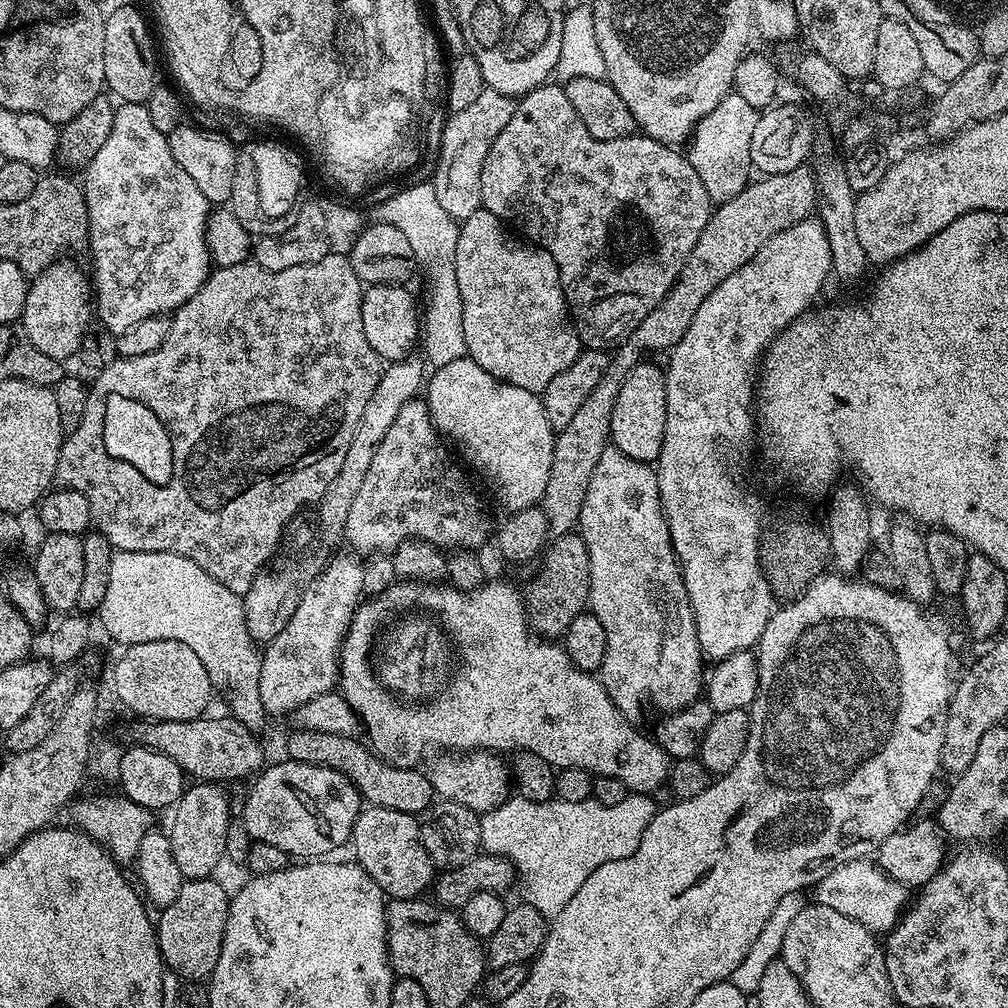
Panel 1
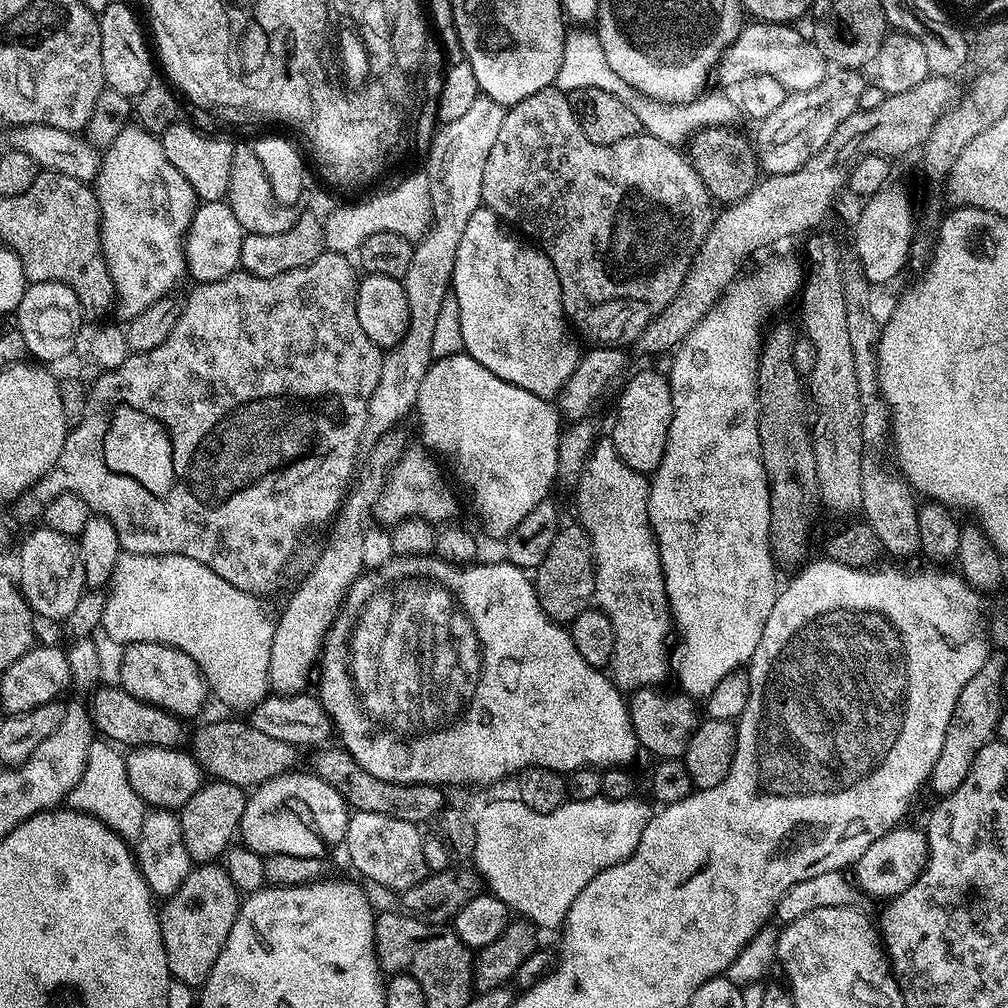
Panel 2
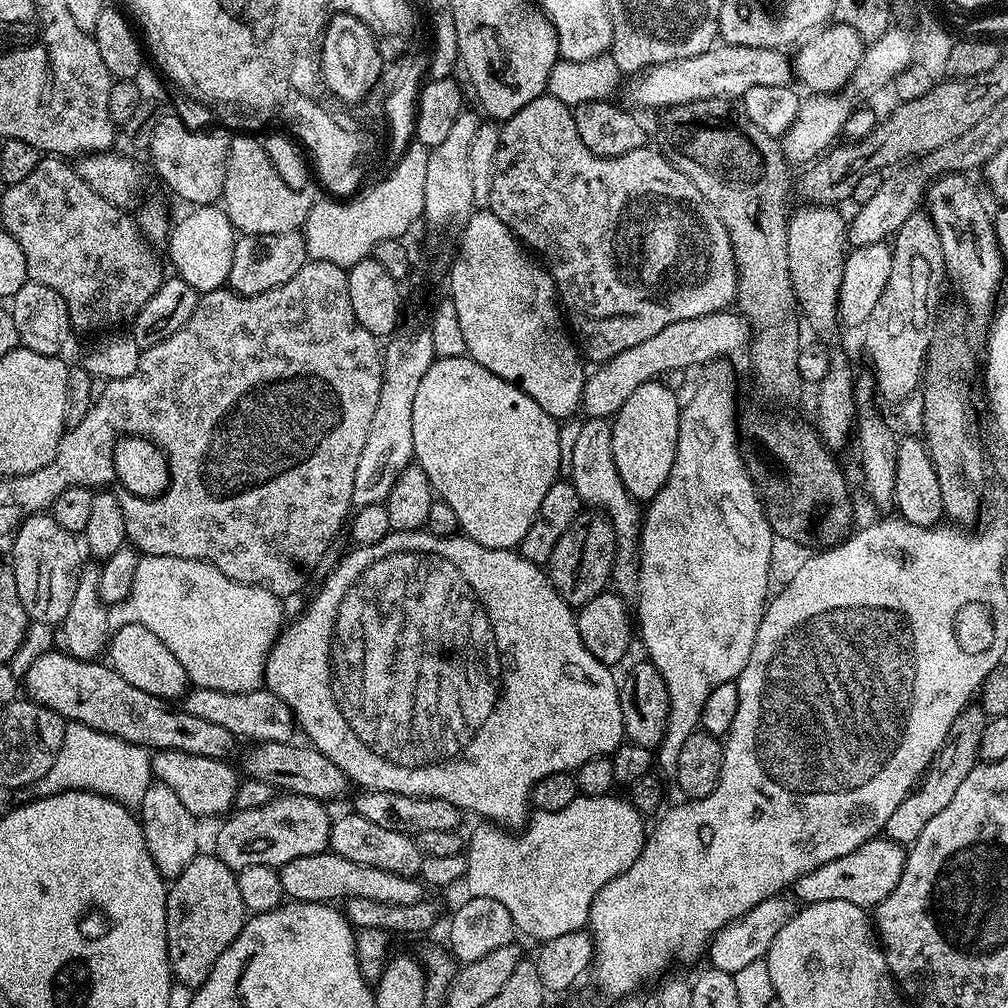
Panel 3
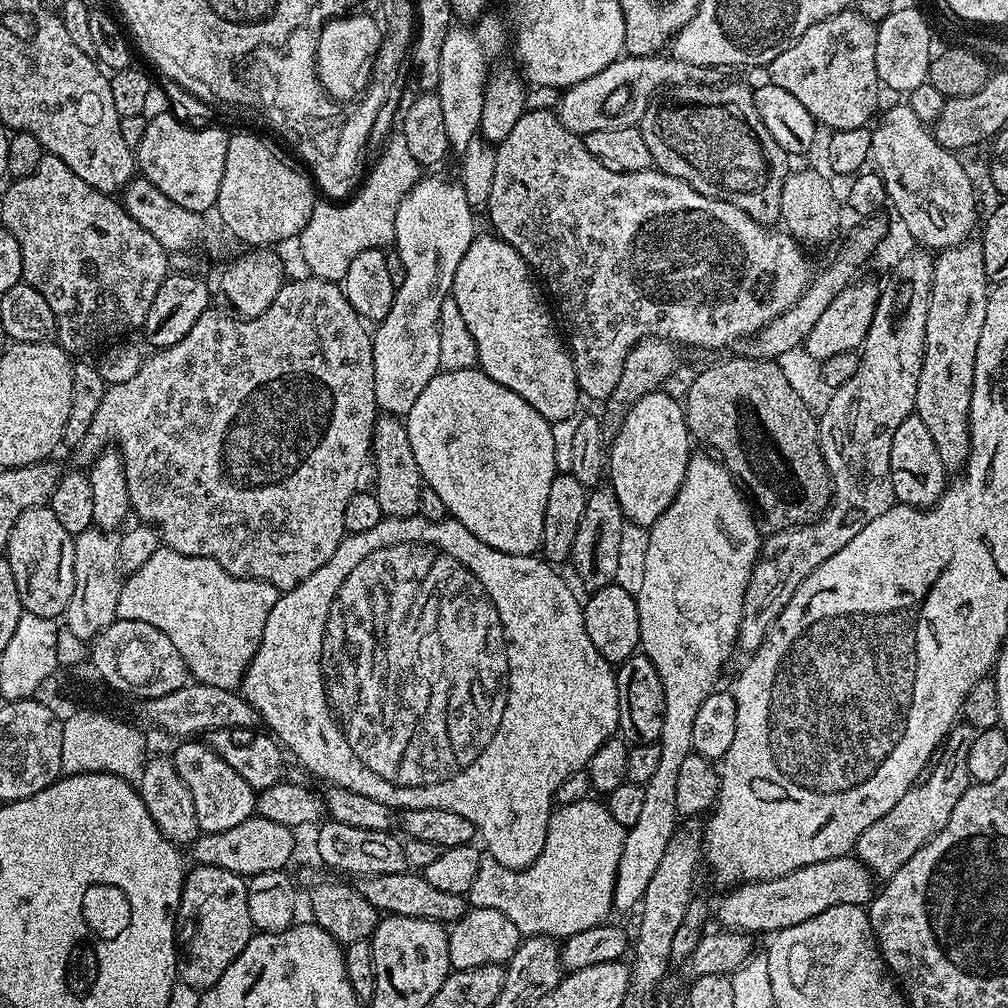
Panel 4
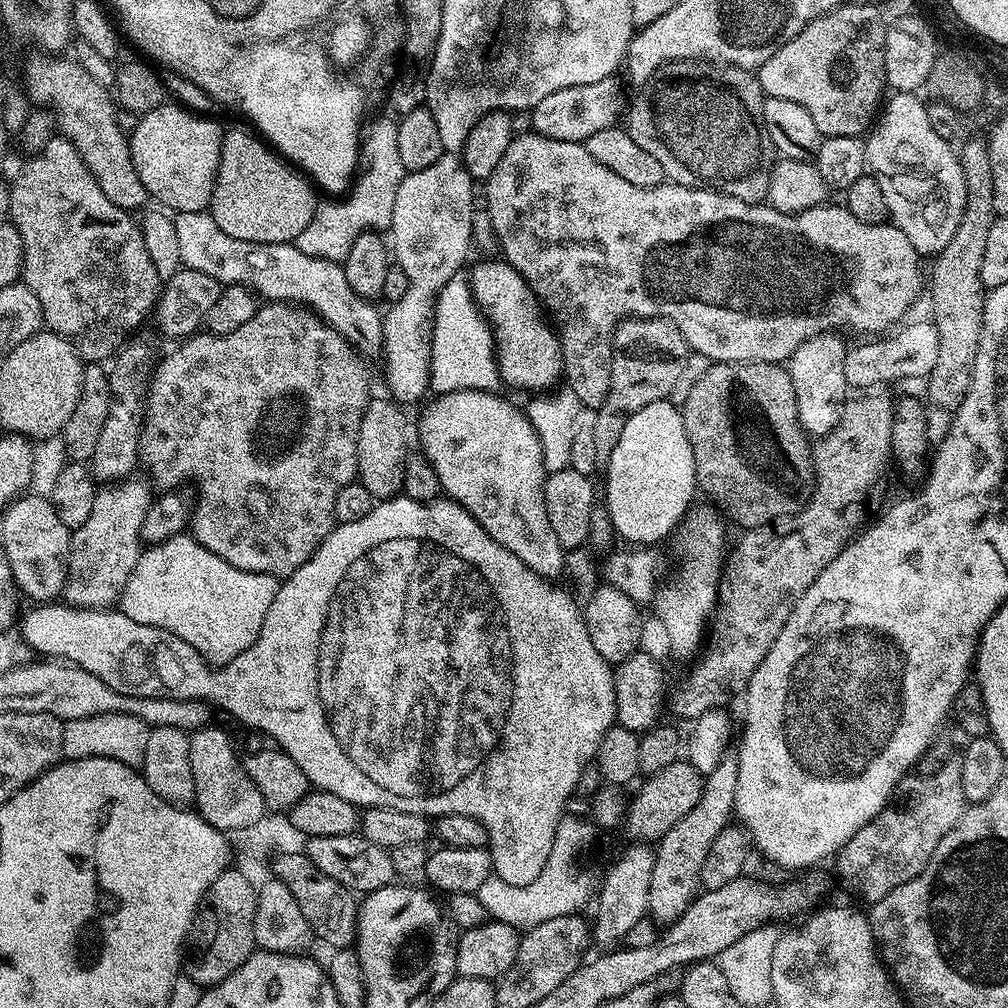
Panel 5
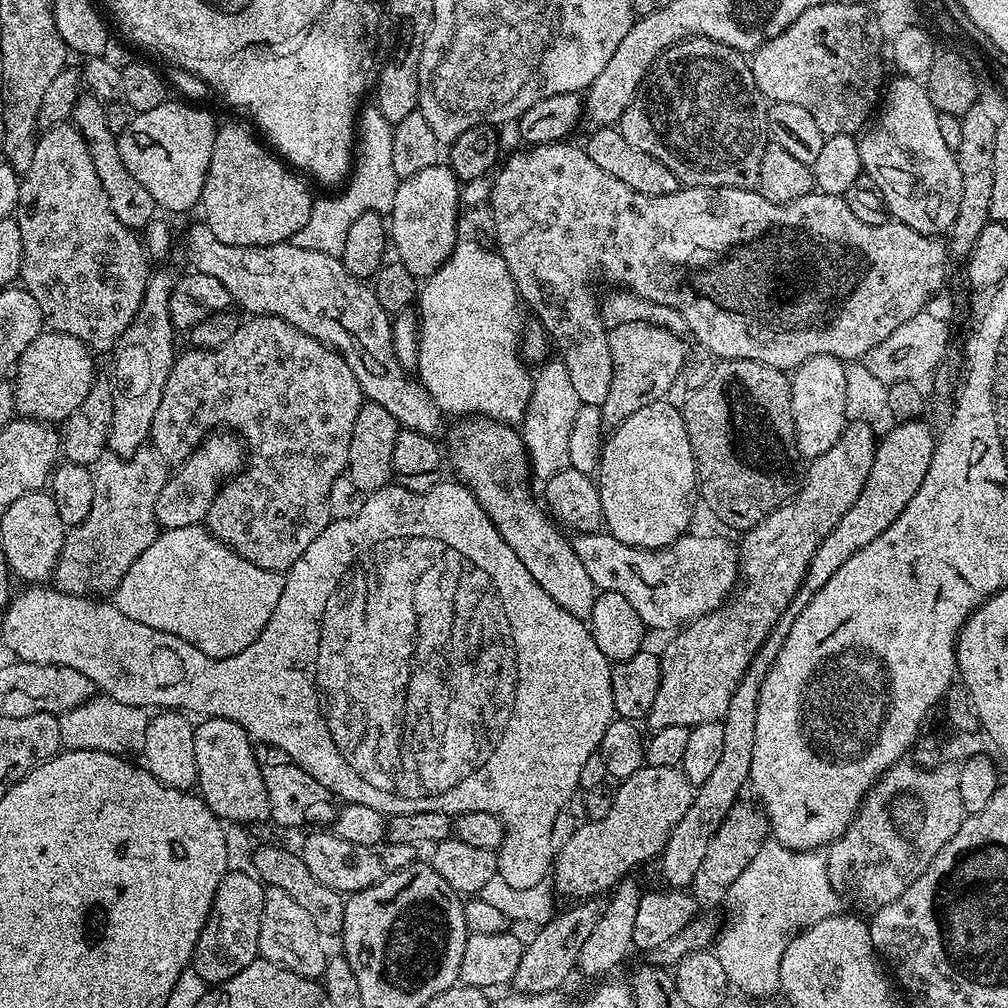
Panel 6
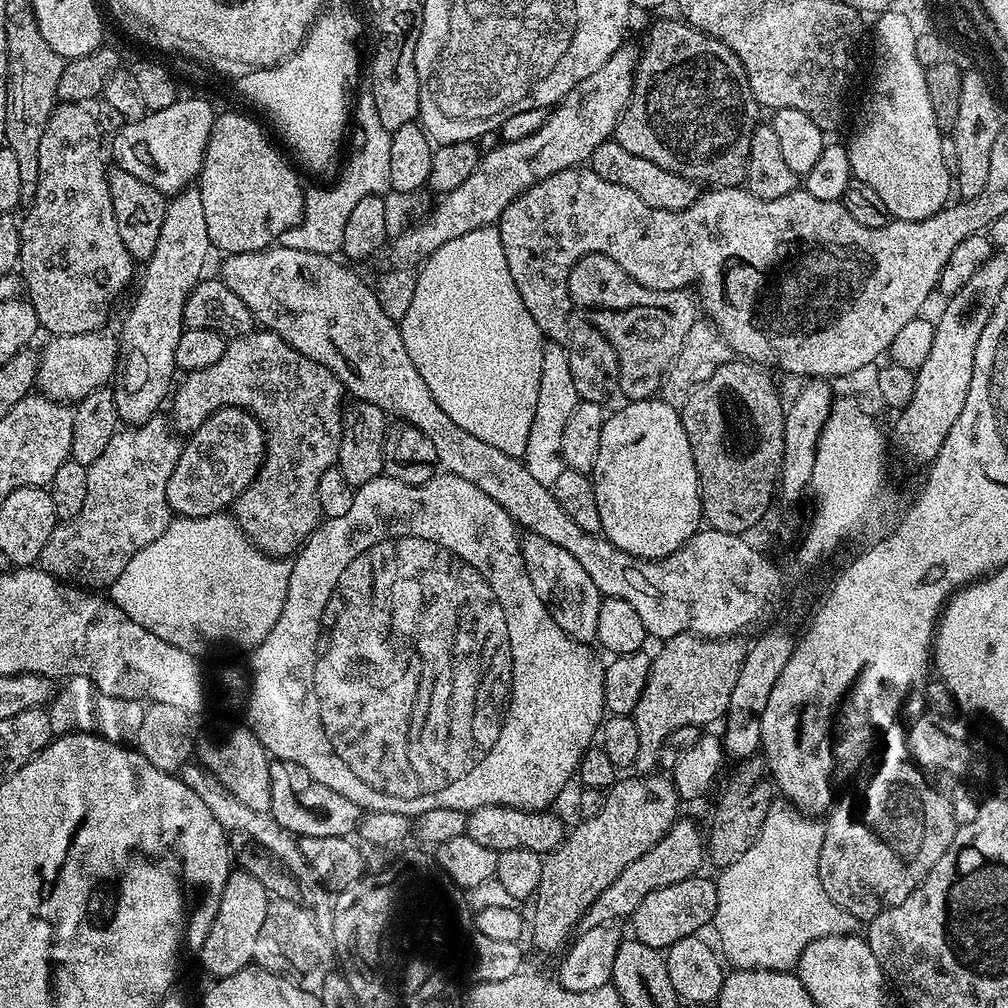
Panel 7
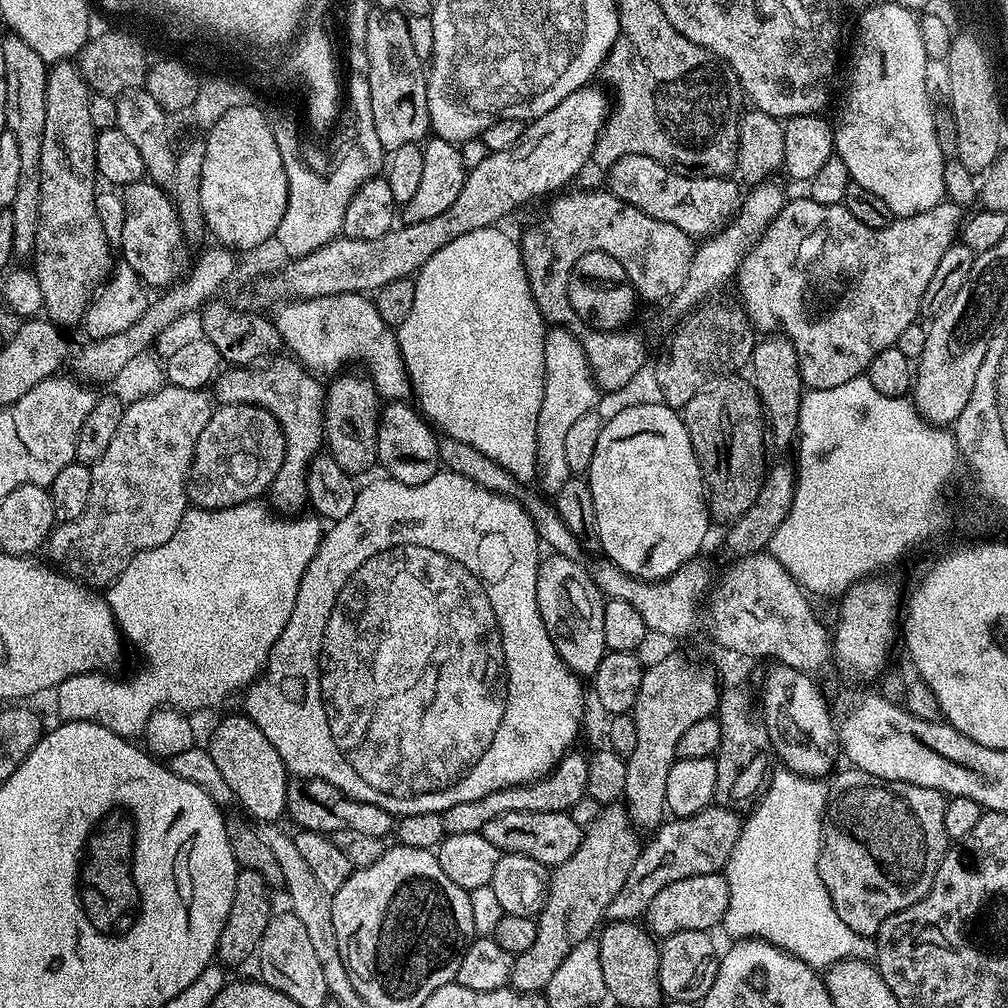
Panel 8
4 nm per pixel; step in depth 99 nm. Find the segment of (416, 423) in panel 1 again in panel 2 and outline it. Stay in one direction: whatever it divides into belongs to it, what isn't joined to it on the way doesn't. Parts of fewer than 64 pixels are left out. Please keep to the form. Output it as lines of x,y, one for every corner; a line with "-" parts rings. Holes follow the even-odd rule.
427,451
408,452
395,466
394,472
387,477
385,491
380,496
378,516
385,520
388,526
410,516
421,516
424,520
433,522
448,522
456,512
456,496
452,488
444,484
444,476
436,472
437,461

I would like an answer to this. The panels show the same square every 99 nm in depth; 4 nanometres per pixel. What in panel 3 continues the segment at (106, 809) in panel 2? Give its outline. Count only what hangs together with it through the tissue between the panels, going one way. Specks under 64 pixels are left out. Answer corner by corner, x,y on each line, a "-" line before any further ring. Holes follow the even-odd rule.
68,722
64,725
64,737
58,750
58,758
54,758
54,766
50,766
48,773
34,785
34,792
37,797
53,796
59,792
93,792
136,810
139,809
142,798
146,798
146,790
150,790
154,782
152,757
153,753
141,744
114,738
114,734
102,734
102,730
94,730
85,724

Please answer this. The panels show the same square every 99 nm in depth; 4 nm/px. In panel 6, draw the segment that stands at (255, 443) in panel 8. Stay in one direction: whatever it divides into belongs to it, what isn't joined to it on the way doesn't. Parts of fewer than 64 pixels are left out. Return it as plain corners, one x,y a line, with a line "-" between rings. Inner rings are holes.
217,430
207,436
204,441
184,459
169,475
162,486
162,494
158,494
158,502
154,502
156,523
161,529
178,526
203,525
208,519
208,505
220,490
220,485
240,475
246,467
246,449
243,440
231,430

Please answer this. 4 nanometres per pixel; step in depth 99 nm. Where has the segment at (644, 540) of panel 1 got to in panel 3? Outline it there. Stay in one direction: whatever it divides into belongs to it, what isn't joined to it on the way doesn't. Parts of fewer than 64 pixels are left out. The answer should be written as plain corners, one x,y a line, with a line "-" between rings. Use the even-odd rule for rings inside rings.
588,418
580,424
578,439
574,442
570,483
574,486
574,490
578,490
581,501
589,509
604,513
613,524
616,535
616,561
612,568
611,583
619,595
625,598
635,597
640,582
638,545
640,543
642,508
626,490
626,486
618,474
618,466
614,466
612,425
607,419

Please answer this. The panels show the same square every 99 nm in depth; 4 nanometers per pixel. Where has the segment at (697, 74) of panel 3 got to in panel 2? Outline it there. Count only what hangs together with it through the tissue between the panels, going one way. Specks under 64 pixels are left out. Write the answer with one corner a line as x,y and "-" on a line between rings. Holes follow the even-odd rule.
748,22
741,27
734,42
717,61
714,76
724,84
738,86
754,74
770,74
770,78
782,82
789,93
811,90
830,73
830,65
807,35
804,36
792,24
766,24

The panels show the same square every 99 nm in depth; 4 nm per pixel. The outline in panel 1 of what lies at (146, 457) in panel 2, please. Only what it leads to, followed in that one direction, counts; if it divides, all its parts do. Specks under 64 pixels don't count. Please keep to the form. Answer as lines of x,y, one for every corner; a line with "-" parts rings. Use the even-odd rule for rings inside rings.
106,392
100,398
102,420
100,420
100,444
106,460
126,464
138,476
144,472
152,480
154,490
170,490
170,446
168,446
168,424
158,416
152,406
134,396
124,396
124,392

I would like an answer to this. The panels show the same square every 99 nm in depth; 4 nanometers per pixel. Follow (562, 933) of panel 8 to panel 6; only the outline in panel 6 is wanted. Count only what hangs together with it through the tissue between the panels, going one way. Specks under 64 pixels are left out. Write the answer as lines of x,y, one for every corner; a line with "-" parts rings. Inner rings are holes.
645,766
619,781
618,787
620,789
615,789
610,814
606,814
606,818
584,822
581,828
576,828
569,834
568,841
561,848
559,845
550,876
553,881
556,879
554,888
561,897
562,895
576,896
572,898
599,897
601,895
599,892
607,893
615,889
616,885
631,873
628,871
635,864
644,864
647,860
655,861
664,851
672,828
678,826
678,822
682,822
682,814
690,810
694,795
694,785
684,777
679,767

